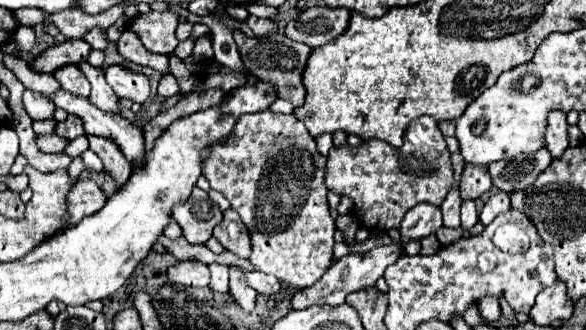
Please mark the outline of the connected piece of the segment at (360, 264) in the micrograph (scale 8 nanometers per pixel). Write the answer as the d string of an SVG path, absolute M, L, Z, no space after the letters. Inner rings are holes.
M390 244L390 246L378 246L374 250L370 250L368 254L364 256L344 256L340 260L336 260L336 264L332 268L328 268L324 272L324 276L312 284L310 288L304 288L304 290L298 290L292 298L292 308L294 310L300 310L300 308L308 308L312 304L318 304L318 306L338 306L344 302L344 298L350 294L350 292L356 292L356 290L364 290L364 288L370 288L370 286L376 286L376 280L384 276L384 270L386 266L394 264L398 260L398 246L396 244Z

